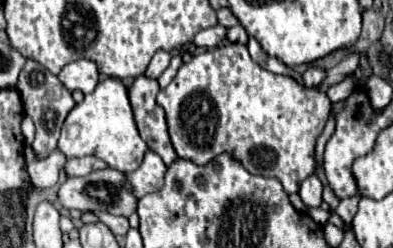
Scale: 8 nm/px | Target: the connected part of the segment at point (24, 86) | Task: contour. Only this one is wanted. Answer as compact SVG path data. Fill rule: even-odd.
M27 59L25 69L19 75L17 91L21 93L21 101L23 101L25 113L33 119L35 129L37 129L35 141L33 141L33 153L35 153L37 159L45 159L47 155L51 155L57 149L61 125L63 125L67 113L75 107L71 91L57 79L57 75L49 73L49 69L45 69L43 65L39 65L33 59Z

